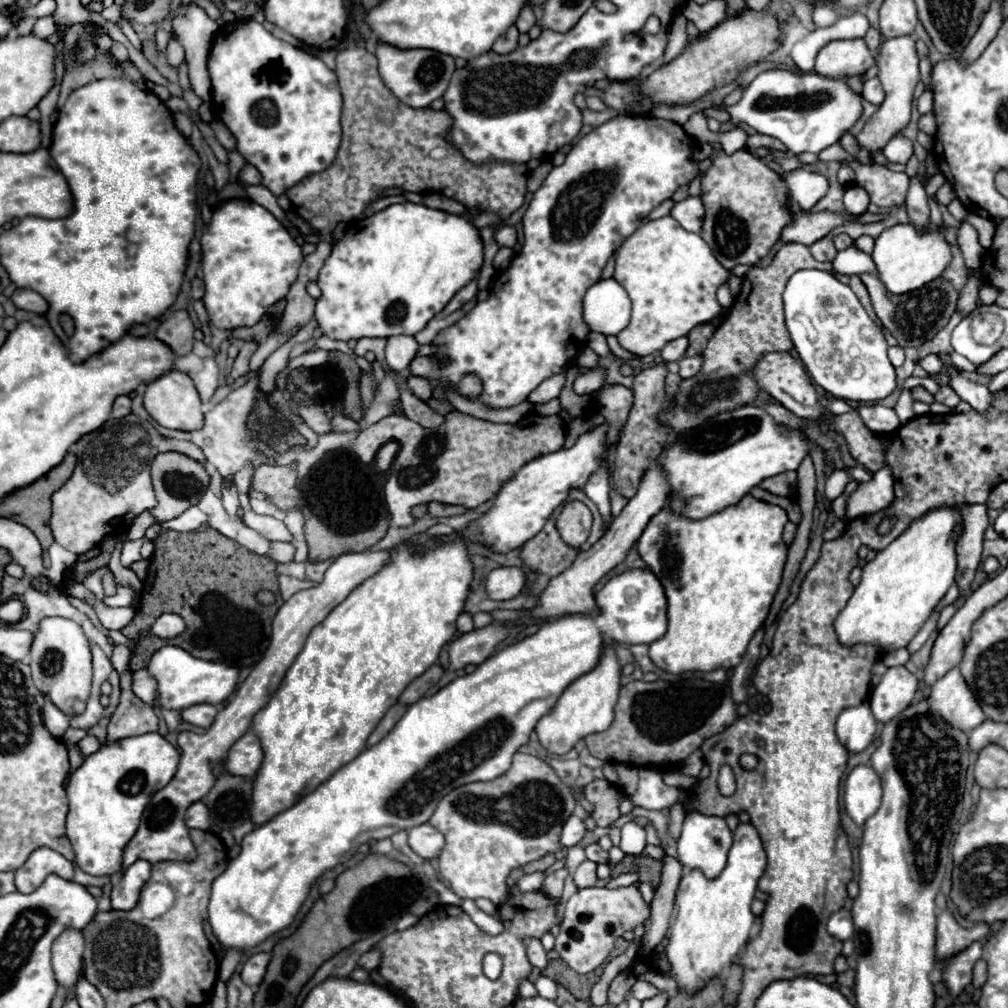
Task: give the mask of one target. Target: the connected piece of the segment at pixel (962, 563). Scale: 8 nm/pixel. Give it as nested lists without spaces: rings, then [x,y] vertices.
[[[965,504],[963,512],[963,534],[957,542],[957,576],[955,582],[959,586],[959,596],[969,592],[971,582],[975,578],[975,570],[981,562],[983,550],[983,534],[989,526],[987,522],[987,506],[985,504]]]

